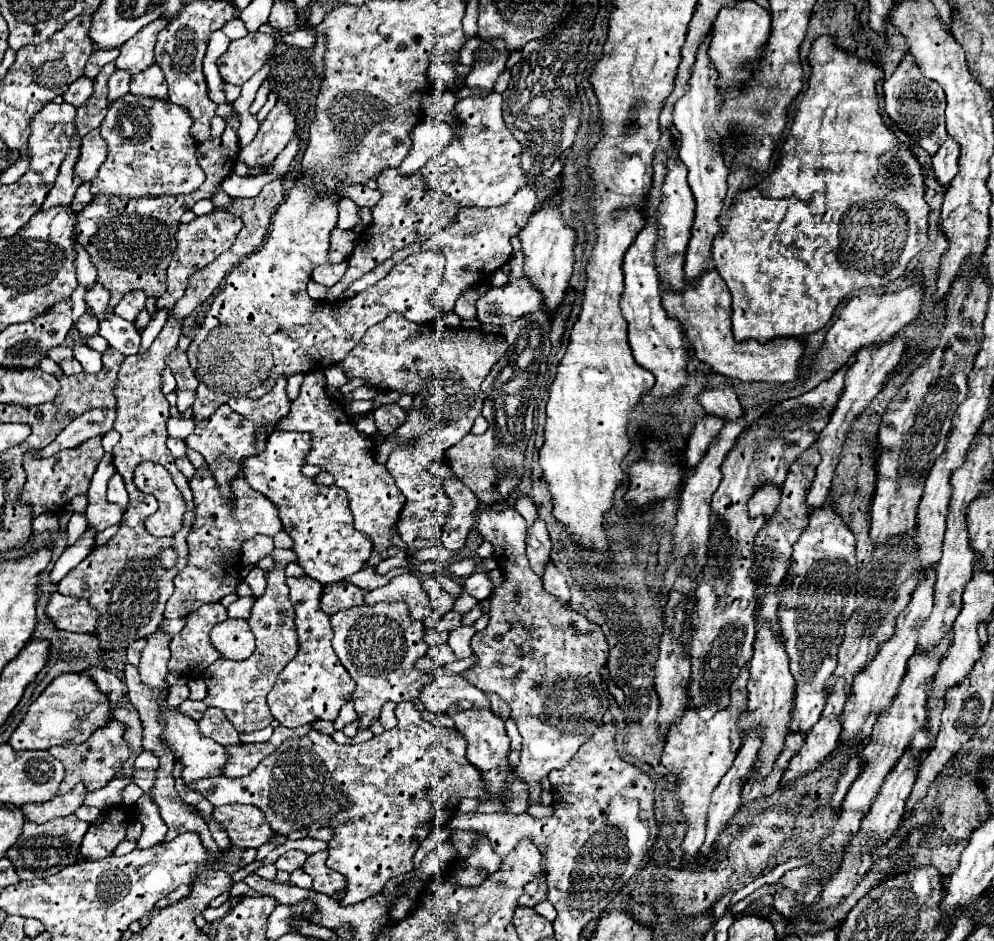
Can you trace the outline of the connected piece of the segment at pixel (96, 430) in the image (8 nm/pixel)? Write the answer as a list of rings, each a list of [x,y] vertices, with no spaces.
[[[91,409],[79,417],[75,417],[59,435],[53,443],[49,443],[45,449],[35,449],[41,457],[53,457],[55,453],[63,449],[71,449],[79,445],[81,441],[87,441],[89,437],[101,437],[107,431],[111,431],[115,421],[115,411],[113,409]]]

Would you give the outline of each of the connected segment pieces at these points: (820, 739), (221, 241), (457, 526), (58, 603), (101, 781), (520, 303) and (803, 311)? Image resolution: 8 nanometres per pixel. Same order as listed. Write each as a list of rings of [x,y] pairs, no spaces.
[[[843,677],[837,679],[837,683],[833,685],[829,693],[825,711],[821,713],[821,719],[815,723],[815,727],[809,729],[803,749],[791,757],[789,769],[785,771],[781,779],[783,787],[803,777],[807,771],[813,771],[815,765],[819,765],[835,749],[839,733],[841,733],[841,715],[845,711],[845,699],[847,699],[845,689],[847,689],[847,683],[843,681]]]
[[[217,209],[211,215],[197,217],[189,225],[179,225],[179,233],[175,237],[177,239],[177,249],[175,249],[175,255],[171,259],[171,267],[167,269],[167,293],[157,299],[157,309],[171,313],[175,309],[175,303],[183,297],[191,275],[197,273],[203,267],[207,267],[223,251],[227,251],[235,243],[235,237],[241,231],[241,227],[243,227],[243,219],[229,213],[229,211],[223,211],[223,209]]]
[[[457,477],[443,479],[443,487],[451,499],[451,509],[443,525],[443,545],[451,551],[457,551],[465,545],[467,533],[475,523],[475,509],[479,501],[475,499],[475,493]]]
[[[57,591],[51,593],[45,611],[57,629],[67,629],[75,633],[93,633],[99,617],[99,613],[95,613],[95,609],[91,609],[87,601],[65,597]]]
[[[111,719],[105,727],[99,727],[85,743],[79,743],[79,745],[67,743],[67,745],[59,745],[59,747],[51,747],[49,753],[55,755],[65,767],[65,779],[61,781],[59,791],[57,791],[59,795],[65,795],[77,783],[83,783],[87,791],[105,787],[115,777],[115,773],[123,767],[123,763],[129,759],[127,743],[123,741],[123,725],[119,725],[119,721],[115,721],[115,719]]]
[[[521,277],[503,287],[489,289],[477,301],[477,319],[481,323],[507,325],[521,315],[543,309],[543,305],[543,293],[537,291],[527,277]]]
[[[821,35],[821,37],[817,37],[813,41],[813,49],[811,49],[809,59],[811,59],[811,65],[813,65],[813,75],[809,79],[807,93],[803,95],[803,99],[797,105],[793,135],[789,135],[785,139],[785,143],[783,143],[779,165],[757,187],[753,187],[749,191],[739,191],[735,195],[733,205],[731,205],[731,209],[727,213],[729,215],[727,217],[727,225],[723,227],[723,231],[713,241],[715,269],[725,279],[725,283],[731,289],[733,297],[745,297],[745,299],[733,299],[732,303],[733,335],[737,342],[752,339],[763,344],[765,341],[781,337],[781,335],[797,338],[823,329],[829,323],[829,319],[833,317],[833,311],[837,309],[837,305],[845,297],[849,297],[853,291],[863,289],[863,287],[877,289],[877,287],[887,285],[889,281],[895,281],[897,277],[903,275],[907,263],[929,241],[929,235],[927,235],[929,205],[925,201],[927,185],[925,185],[925,179],[923,179],[921,163],[915,159],[915,155],[911,153],[911,149],[905,143],[901,143],[897,135],[893,135],[889,131],[889,127],[885,125],[885,121],[883,121],[883,117],[879,113],[879,107],[877,107],[875,83],[883,77],[883,69],[879,65],[875,65],[873,61],[869,61],[869,59],[859,59],[859,57],[855,57],[855,53],[849,53],[849,51],[841,49],[837,45],[837,39],[833,35]]]

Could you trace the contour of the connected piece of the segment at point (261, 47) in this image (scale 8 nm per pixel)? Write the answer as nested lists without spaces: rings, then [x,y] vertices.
[[[247,33],[241,39],[231,41],[227,53],[221,57],[219,73],[223,81],[243,85],[253,73],[257,73],[273,55],[277,41],[273,35]]]

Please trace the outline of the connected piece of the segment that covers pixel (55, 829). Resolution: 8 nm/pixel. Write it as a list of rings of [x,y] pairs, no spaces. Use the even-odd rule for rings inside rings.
[[[75,815],[59,817],[49,823],[37,825],[37,823],[25,823],[23,833],[17,839],[17,843],[7,851],[7,859],[13,863],[17,875],[21,879],[35,879],[35,877],[49,877],[59,873],[63,867],[75,863],[79,845],[83,835],[87,833],[89,825],[85,821],[79,821]]]

